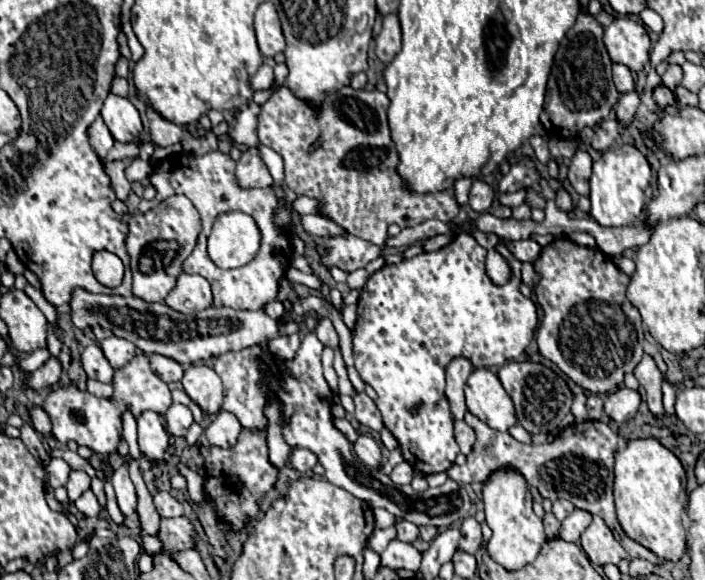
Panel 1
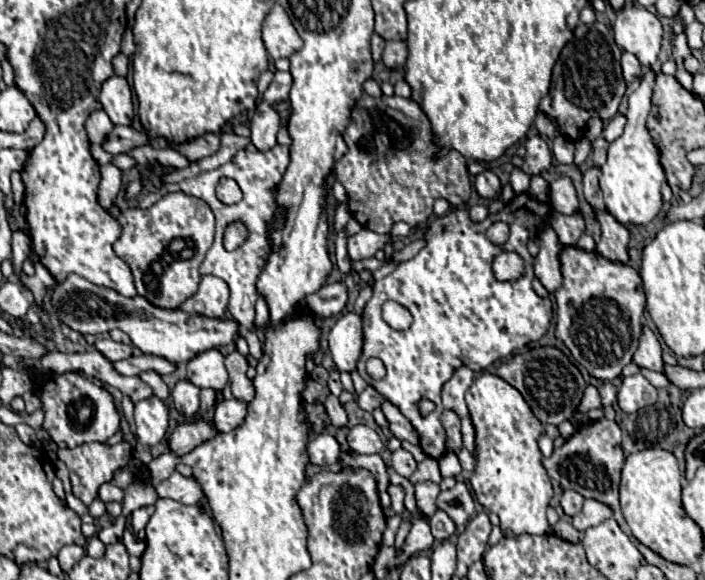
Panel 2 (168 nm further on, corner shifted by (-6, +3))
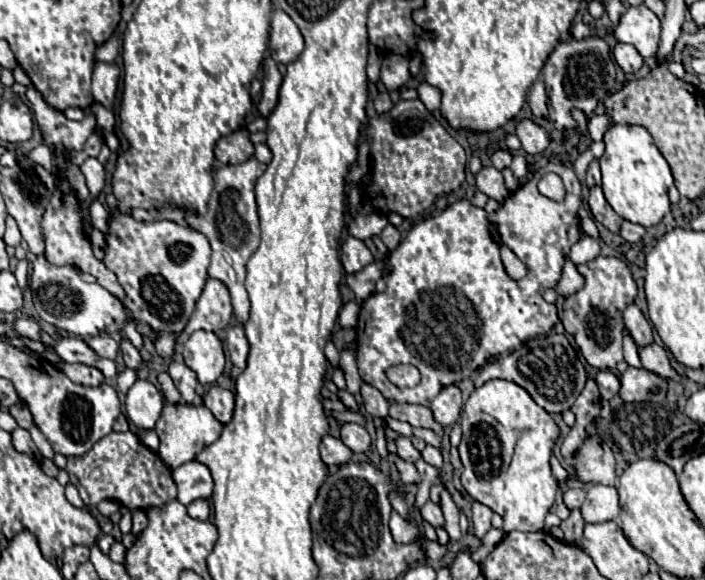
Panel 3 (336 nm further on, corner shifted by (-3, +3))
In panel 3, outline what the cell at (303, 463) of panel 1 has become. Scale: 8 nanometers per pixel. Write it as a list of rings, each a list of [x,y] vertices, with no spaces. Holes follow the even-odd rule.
[[[325,436],[321,442],[321,460],[327,466],[341,466],[347,464],[351,458],[351,450],[347,446],[343,446],[341,440],[333,438],[333,436]]]

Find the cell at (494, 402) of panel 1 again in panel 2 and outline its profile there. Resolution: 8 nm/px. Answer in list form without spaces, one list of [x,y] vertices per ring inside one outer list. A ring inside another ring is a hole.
[[[480,374],[466,392],[466,404],[476,428],[476,470],[472,488],[478,502],[498,514],[504,536],[514,534],[548,534],[546,508],[552,498],[552,486],[542,466],[542,454],[536,438],[544,426],[534,418],[522,394],[496,374]]]

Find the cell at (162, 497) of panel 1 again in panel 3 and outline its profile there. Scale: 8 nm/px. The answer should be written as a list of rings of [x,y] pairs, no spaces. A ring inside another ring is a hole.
[[[191,460],[173,470],[173,480],[179,488],[177,500],[181,504],[189,504],[197,498],[211,498],[213,494],[213,478],[205,464]]]

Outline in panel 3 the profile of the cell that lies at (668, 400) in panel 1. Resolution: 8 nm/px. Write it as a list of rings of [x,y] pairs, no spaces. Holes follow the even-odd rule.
[[[623,328],[623,352],[625,352],[625,362],[629,366],[635,366],[635,368],[641,368],[641,360],[637,356],[637,344],[631,340],[631,334],[627,332],[627,328]]]

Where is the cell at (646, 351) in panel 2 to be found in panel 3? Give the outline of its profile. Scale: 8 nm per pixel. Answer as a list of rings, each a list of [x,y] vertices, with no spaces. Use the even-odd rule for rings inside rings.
[[[629,304],[627,308],[625,308],[625,312],[623,312],[623,322],[625,322],[625,326],[629,328],[629,332],[631,332],[631,336],[635,338],[635,344],[637,346],[647,346],[647,344],[651,344],[651,340],[653,340],[653,336],[651,336],[651,324],[647,322],[647,318],[643,316],[643,312],[641,312],[641,308],[637,306],[637,304]]]

